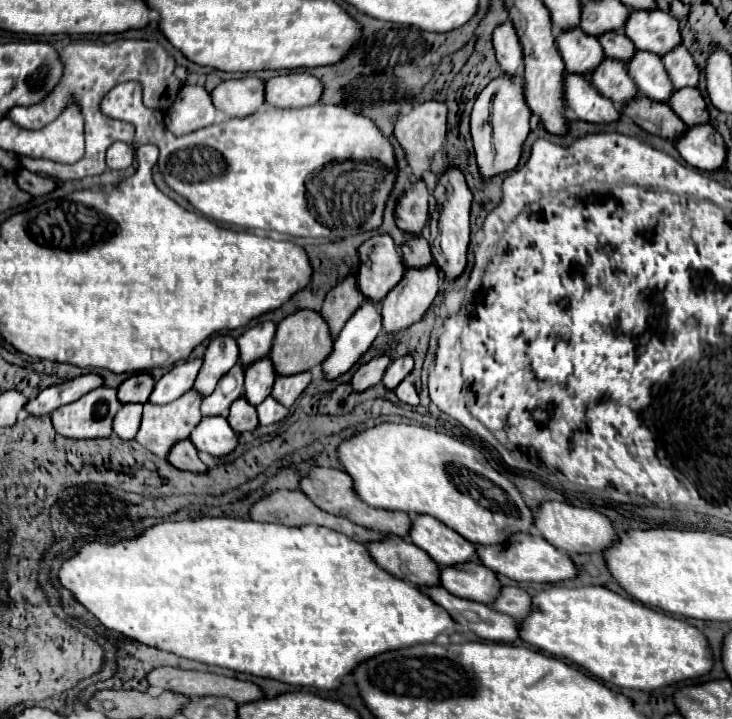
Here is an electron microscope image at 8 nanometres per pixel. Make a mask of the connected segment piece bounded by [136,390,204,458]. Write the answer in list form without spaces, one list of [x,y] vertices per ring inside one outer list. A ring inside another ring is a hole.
[[[186,392],[184,396],[180,396],[178,400],[174,402],[168,402],[168,404],[144,404],[144,416],[142,416],[142,426],[136,434],[136,440],[146,448],[150,450],[152,454],[160,456],[160,458],[166,458],[170,448],[178,442],[178,440],[184,440],[190,436],[192,428],[202,420],[200,416],[200,404],[202,404],[202,396],[200,392]]]

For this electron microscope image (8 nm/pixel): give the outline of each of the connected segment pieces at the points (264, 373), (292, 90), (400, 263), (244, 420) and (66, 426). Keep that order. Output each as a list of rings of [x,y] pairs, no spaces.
[[[268,356],[264,360],[256,360],[246,368],[246,384],[244,396],[252,406],[258,406],[272,392],[272,384],[276,380],[276,372],[272,372],[272,360]]]
[[[290,72],[266,80],[266,104],[272,108],[304,108],[316,104],[322,84],[308,72]]]
[[[378,234],[372,240],[366,240],[358,248],[360,268],[358,268],[358,288],[362,294],[374,302],[380,302],[400,280],[404,274],[404,260],[400,260],[400,250],[394,244],[394,238],[390,234]]]
[[[240,396],[240,400],[236,400],[230,408],[228,414],[228,422],[234,428],[234,432],[244,432],[244,430],[254,430],[258,426],[258,416],[256,416],[256,408],[252,408],[244,396]]]
[[[102,386],[84,394],[78,402],[66,404],[52,412],[52,424],[58,434],[66,438],[106,438],[112,434],[112,420],[122,404],[116,400],[116,390]]]

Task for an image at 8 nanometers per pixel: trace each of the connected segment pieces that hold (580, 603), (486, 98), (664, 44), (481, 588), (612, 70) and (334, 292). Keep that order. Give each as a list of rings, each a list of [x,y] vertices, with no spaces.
[[[550,586],[534,594],[534,608],[518,620],[520,640],[568,660],[620,688],[656,690],[712,668],[704,634],[684,620],[656,612],[602,586]]]
[[[518,72],[516,76],[502,74],[494,78],[478,96],[474,110],[472,110],[472,140],[476,162],[480,168],[482,178],[492,178],[494,174],[508,172],[516,168],[520,160],[522,142],[530,132],[530,108],[524,96],[524,76]]]
[[[632,8],[624,24],[624,32],[636,48],[654,52],[658,56],[666,54],[676,44],[680,44],[678,20],[674,20],[670,14],[662,10],[644,12]]]
[[[466,562],[466,568],[464,566],[442,568],[440,582],[450,594],[482,604],[492,604],[500,590],[496,574],[482,566],[480,562]]]
[[[608,56],[596,66],[590,80],[594,88],[614,104],[626,104],[638,94],[632,78],[626,72],[626,66],[620,64],[620,60],[612,60]]]
[[[356,274],[344,276],[344,280],[338,282],[326,294],[320,314],[330,324],[332,336],[336,336],[344,328],[348,318],[360,308],[362,302],[364,302],[364,296],[360,296],[360,292],[356,292]]]

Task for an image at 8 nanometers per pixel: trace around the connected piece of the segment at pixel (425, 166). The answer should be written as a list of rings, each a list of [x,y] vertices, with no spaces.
[[[426,100],[416,104],[408,114],[400,116],[394,126],[394,136],[400,142],[402,150],[406,152],[406,160],[412,166],[412,172],[416,178],[424,178],[430,174],[430,164],[436,152],[442,150],[442,142],[446,136],[446,104],[436,100]]]

